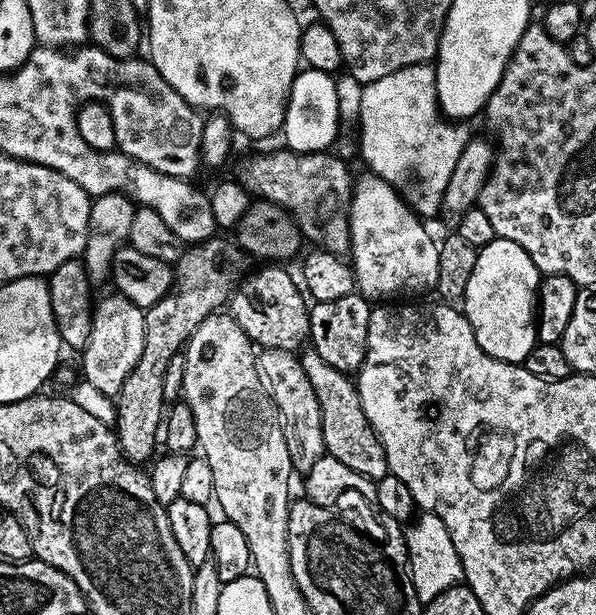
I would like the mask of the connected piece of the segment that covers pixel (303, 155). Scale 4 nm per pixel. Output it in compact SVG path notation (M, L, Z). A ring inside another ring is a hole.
M283 150L284 152L264 152L261 156L252 156L249 160L244 160L236 168L234 173L235 179L240 185L248 192L249 197L259 198L262 200L269 200L274 202L278 206L282 206L289 212L292 217L298 222L300 232L303 234L305 241L309 245L324 248L330 254L338 254L342 257L347 257L352 250L352 239L350 238L350 202L352 201L352 189L354 187L354 175L347 163L339 159L339 157L333 154L331 151L327 152L294 152L291 150Z

